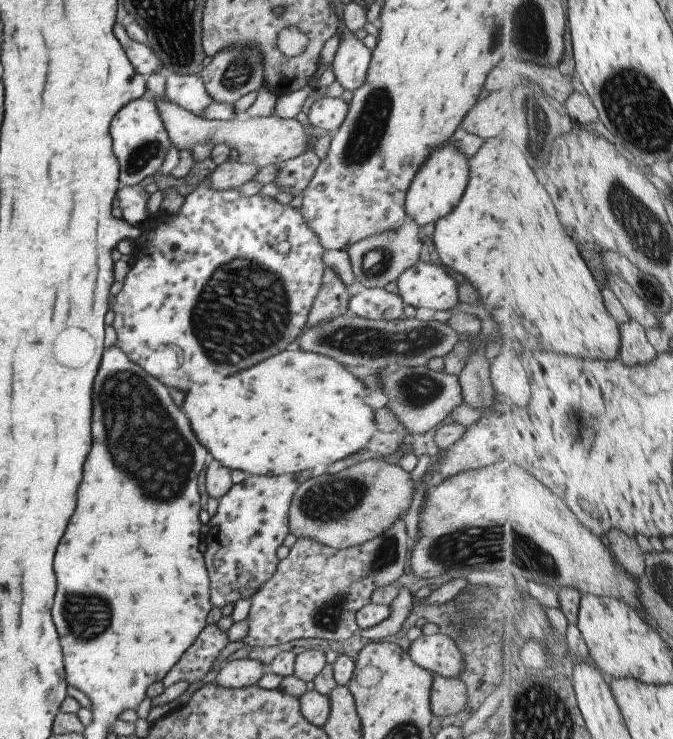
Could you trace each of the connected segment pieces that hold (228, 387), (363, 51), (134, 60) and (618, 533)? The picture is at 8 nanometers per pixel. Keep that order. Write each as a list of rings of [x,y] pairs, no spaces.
[[[284,350],[264,362],[260,362],[254,368],[248,368],[240,374],[234,374],[226,380],[222,380],[222,394],[216,394],[216,402],[212,402],[212,406],[202,406],[204,414],[194,414],[194,418],[190,418],[192,430],[196,434],[196,438],[200,440],[200,444],[204,444],[204,448],[208,448],[208,452],[214,456],[214,459],[219,460],[220,464],[232,470],[243,470],[251,475],[294,475],[296,472],[304,472],[304,470],[313,470],[316,473],[328,471],[330,466],[340,462],[347,456],[352,456],[358,451],[364,449],[370,439],[377,431],[378,425],[373,410],[366,402],[364,396],[366,394],[366,384],[356,377],[350,368],[336,362],[334,358],[315,353],[312,351],[296,350],[289,352]]]
[[[343,22],[337,27],[339,46],[332,63],[335,80],[354,92],[364,82],[372,58],[370,50]]]
[[[116,21],[113,26],[113,33],[114,36],[120,41],[122,48],[126,51],[127,57],[130,59],[132,66],[134,66],[138,74],[149,77],[154,73],[166,73],[164,66],[161,64],[161,60],[150,48],[150,45],[132,40],[127,35],[124,24],[120,24]]]
[[[616,529],[609,536],[610,548],[616,553],[620,562],[635,578],[647,578],[647,552],[642,550],[636,537],[630,536],[622,529]]]

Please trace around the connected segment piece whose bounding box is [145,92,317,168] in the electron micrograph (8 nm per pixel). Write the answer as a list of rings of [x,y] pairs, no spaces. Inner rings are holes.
[[[148,92],[146,97],[152,99],[157,106],[163,125],[166,127],[169,139],[174,147],[180,150],[191,152],[196,144],[225,143],[228,148],[236,154],[237,161],[241,165],[254,165],[264,168],[268,164],[278,164],[285,160],[297,157],[306,147],[314,147],[317,138],[312,141],[306,132],[305,126],[296,119],[283,119],[272,115],[269,117],[250,117],[250,118],[232,118],[228,120],[204,119],[188,112],[181,106],[167,101],[162,97],[150,96]]]

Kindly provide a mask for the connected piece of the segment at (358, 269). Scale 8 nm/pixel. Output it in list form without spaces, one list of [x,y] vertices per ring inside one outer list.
[[[407,216],[399,229],[354,243],[346,250],[349,254],[355,280],[369,289],[384,288],[388,282],[398,280],[403,272],[420,261],[420,252],[425,248],[421,237],[421,228]]]

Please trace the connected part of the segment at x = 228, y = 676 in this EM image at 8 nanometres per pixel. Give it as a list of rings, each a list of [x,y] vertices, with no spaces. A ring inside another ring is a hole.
[[[250,657],[230,660],[221,665],[216,682],[226,688],[256,685],[267,669],[263,662]]]

